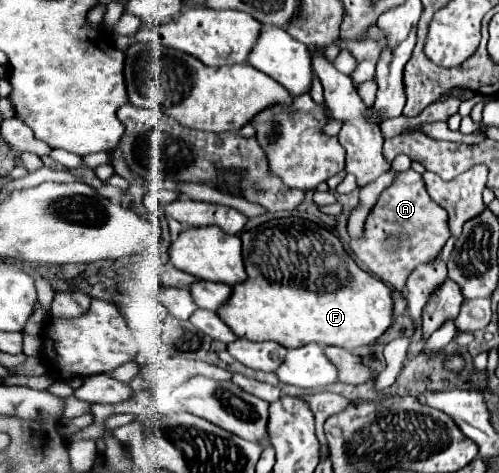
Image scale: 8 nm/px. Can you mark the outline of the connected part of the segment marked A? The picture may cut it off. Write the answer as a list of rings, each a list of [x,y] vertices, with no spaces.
[[[409,169],[405,173],[399,173],[397,181],[379,195],[379,201],[365,221],[363,239],[353,239],[351,249],[369,267],[371,273],[375,273],[387,285],[395,287],[393,313],[405,315],[407,299],[403,297],[403,289],[409,273],[423,263],[433,263],[443,251],[447,239],[447,211],[431,201],[425,191],[423,177]]]

